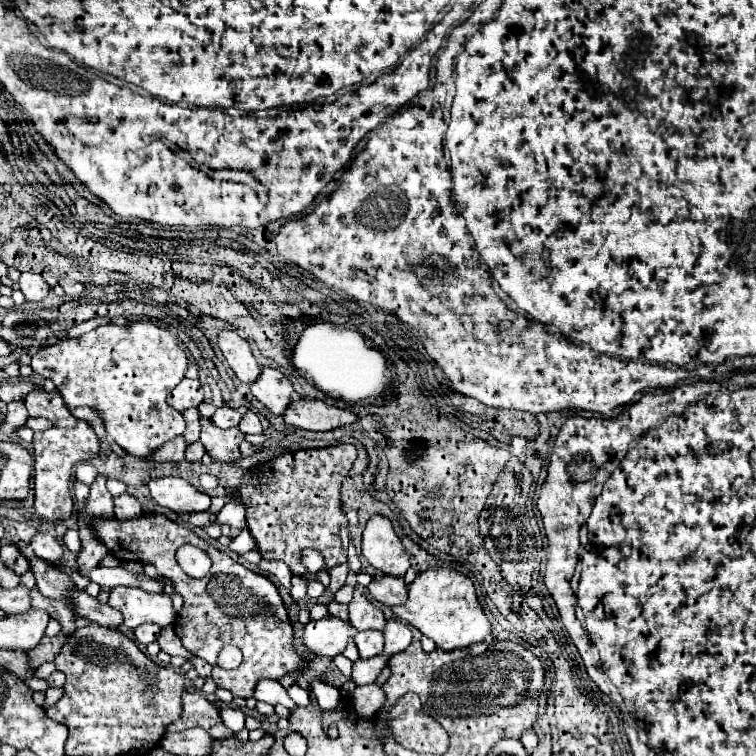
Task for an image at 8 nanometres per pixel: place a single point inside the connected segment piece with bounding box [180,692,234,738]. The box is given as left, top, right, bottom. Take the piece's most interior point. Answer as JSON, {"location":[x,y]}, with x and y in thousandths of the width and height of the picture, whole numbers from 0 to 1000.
{"location":[262,942]}

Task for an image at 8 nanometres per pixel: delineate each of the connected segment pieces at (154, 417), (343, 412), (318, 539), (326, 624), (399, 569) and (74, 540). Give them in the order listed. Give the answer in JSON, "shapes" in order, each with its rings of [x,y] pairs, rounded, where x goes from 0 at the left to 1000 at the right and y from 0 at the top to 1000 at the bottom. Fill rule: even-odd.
{"shapes":[[[[196,423],[169,426],[169,431],[138,429],[108,442],[106,447],[74,452],[69,458],[56,458],[42,471],[45,492],[74,508],[90,540],[101,540],[101,537],[130,540],[135,545],[135,556],[143,577],[159,593],[164,593],[169,601],[180,606],[196,606],[217,585],[243,571],[246,566],[243,550],[220,534],[220,524],[243,500],[246,484],[249,484],[249,474],[243,463],[235,458],[233,444],[225,437],[212,434]]],[[[392,529],[376,545],[378,563],[405,569],[439,569],[471,556],[460,540],[444,540],[426,529]]],[[[444,587],[434,593],[381,598],[323,627],[323,638],[315,643],[312,656],[325,667],[328,701],[336,709],[347,738],[373,741],[386,759],[405,767],[413,762],[429,775],[437,772],[434,754],[458,743],[458,728],[463,720],[460,688],[450,675],[452,664],[447,648],[468,608],[471,593],[466,587]],[[407,725],[429,730],[431,751],[418,759],[410,759],[399,746],[399,730]]],[[[444,815],[413,820],[402,828],[402,852],[418,868],[447,868],[463,847],[463,823]]],[[[492,683],[481,698],[481,738],[513,762],[534,762],[542,751],[532,714],[511,683]]],[[[87,701],[82,717],[87,720],[87,725],[90,725],[93,730],[98,730],[98,733],[106,730],[106,712],[103,712],[103,704],[101,704],[101,701]]]]}

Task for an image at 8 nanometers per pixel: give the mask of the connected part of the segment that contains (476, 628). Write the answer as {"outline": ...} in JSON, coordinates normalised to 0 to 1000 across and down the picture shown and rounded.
{"outline":[[[571,751],[558,757],[540,775],[540,796],[519,807],[529,820],[537,820],[548,831],[553,831],[561,841],[571,844],[577,854],[587,862],[640,849],[648,841],[648,823],[630,791],[627,772],[616,759],[606,754]]]}

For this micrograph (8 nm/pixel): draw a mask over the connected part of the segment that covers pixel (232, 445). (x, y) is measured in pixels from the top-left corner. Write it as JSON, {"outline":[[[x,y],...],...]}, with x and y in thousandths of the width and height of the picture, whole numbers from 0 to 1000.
{"outline":[[[267,553],[265,561],[267,561],[265,585],[270,587],[272,598],[275,598],[283,608],[296,611],[296,614],[310,614],[310,611],[317,608],[315,590],[317,590],[323,574],[320,574],[315,566],[294,569],[294,566],[288,566],[288,563],[286,563],[280,556],[275,556],[275,553]]]}

